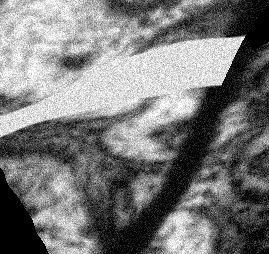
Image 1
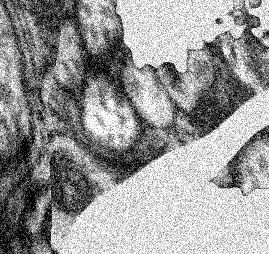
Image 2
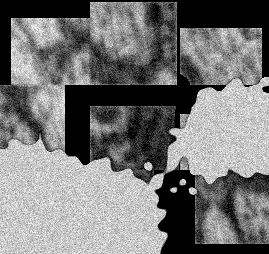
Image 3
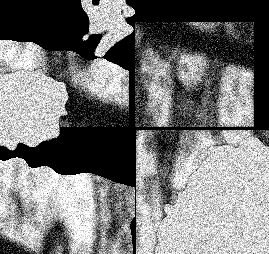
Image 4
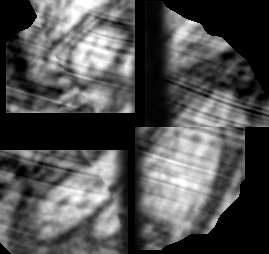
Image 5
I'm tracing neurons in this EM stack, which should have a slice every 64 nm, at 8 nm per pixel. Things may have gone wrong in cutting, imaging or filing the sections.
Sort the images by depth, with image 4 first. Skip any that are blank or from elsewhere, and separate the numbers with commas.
4, 3, 2, 1, 5

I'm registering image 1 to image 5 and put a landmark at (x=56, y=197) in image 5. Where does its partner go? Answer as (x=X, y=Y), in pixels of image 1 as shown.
(x=233, y=130)

